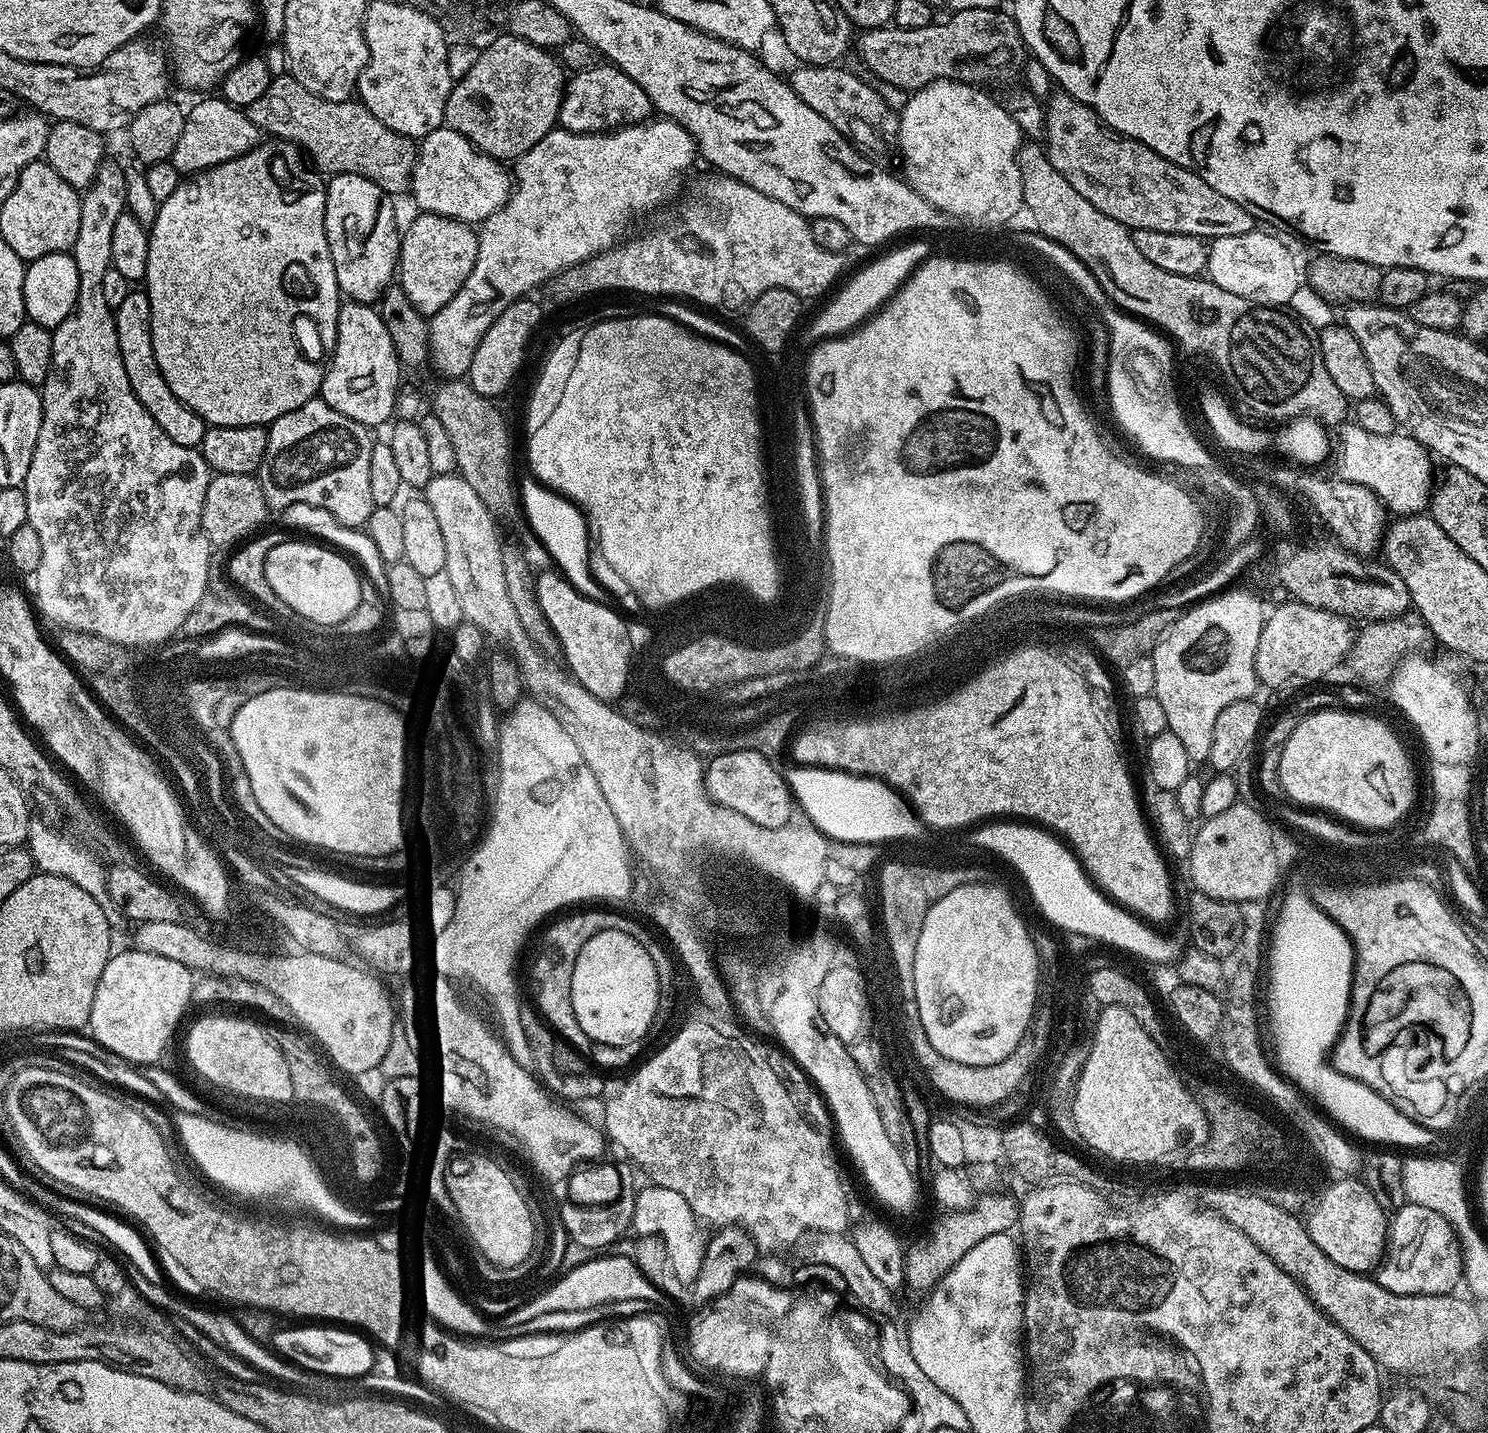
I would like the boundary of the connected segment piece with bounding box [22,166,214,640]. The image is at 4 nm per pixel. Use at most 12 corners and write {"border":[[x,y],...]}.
{"border":[[123,167],[80,201],[22,485],[41,617],[159,639],[210,469],[146,414],[102,294]]}

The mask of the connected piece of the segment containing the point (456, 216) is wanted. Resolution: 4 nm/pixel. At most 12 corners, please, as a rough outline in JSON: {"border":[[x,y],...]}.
{"border":[[441,126],[419,141],[420,212],[476,226],[510,195],[501,161]]}

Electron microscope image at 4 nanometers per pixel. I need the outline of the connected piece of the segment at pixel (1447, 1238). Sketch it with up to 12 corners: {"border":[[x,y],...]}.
{"border":[[1406,1203],[1390,1216],[1374,1278],[1399,1296],[1462,1280],[1456,1232]]}

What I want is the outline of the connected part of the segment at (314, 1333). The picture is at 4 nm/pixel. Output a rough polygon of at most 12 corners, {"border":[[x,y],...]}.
{"border":[[316,1324],[276,1331],[271,1349],[306,1372],[373,1371],[363,1333]]}

